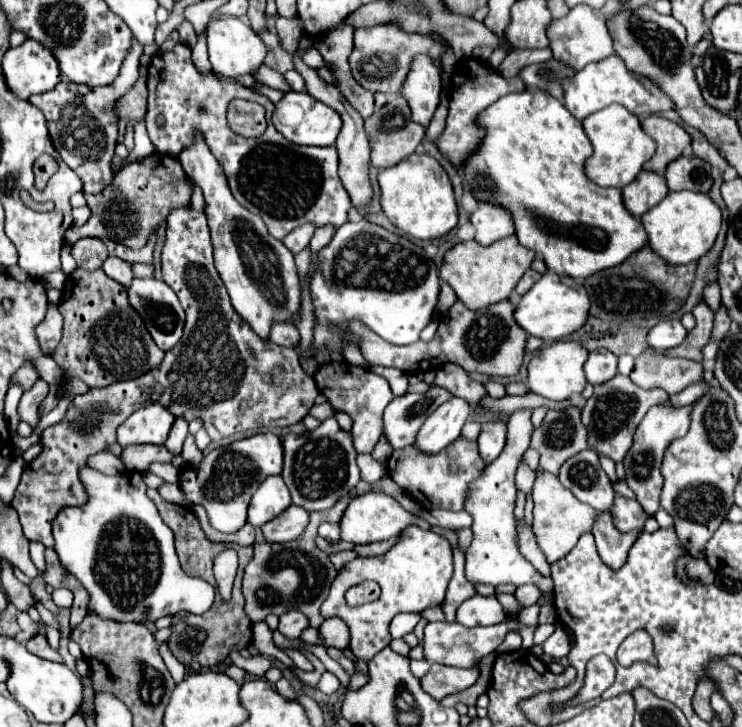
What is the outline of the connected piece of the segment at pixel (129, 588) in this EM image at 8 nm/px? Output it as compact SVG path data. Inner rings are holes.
M90 466L80 468L80 482L86 490L88 502L78 508L64 508L52 522L54 550L60 558L62 568L72 574L88 592L88 612L104 620L114 622L156 622L162 616L174 616L178 612L204 614L214 602L214 586L202 578L190 578L182 572L178 556L174 552L172 530L162 522L154 502L146 496L142 474L122 472L106 476ZM116 484L122 484L116 496Z

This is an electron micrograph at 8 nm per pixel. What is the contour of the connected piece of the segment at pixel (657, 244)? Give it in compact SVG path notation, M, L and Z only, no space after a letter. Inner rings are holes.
M670 192L658 206L654 206L650 212L642 216L642 224L648 232L650 246L658 256L662 256L670 264L688 264L694 260L700 260L714 244L720 224L722 224L722 212L712 202L712 198L704 192Z

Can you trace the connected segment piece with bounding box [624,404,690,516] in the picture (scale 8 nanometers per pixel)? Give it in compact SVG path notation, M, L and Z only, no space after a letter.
M660 404L650 408L650 412L644 416L644 420L636 430L634 444L624 458L624 468L626 468L626 482L630 490L636 494L636 502L644 508L648 516L654 516L656 510L660 508L660 502L658 502L660 490L662 490L660 464L662 464L664 450L672 440L684 436L688 432L688 426L690 426L690 406L672 408L670 404Z

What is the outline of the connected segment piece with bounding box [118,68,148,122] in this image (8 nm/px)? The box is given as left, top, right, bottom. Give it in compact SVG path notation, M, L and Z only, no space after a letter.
M140 68L140 80L134 84L132 92L118 102L118 116L126 116L132 122L142 120L146 116L146 98L146 68Z

